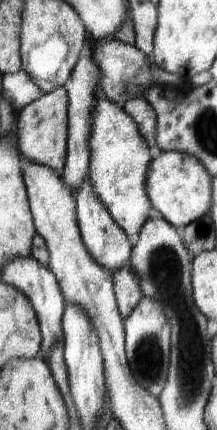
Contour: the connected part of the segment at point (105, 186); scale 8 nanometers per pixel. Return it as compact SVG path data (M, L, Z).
M98 86L96 88L96 101L92 110L92 123L90 126L89 181L92 182L94 191L107 207L113 220L125 232L131 244L137 244L137 234L140 233L143 223L155 214L146 191L147 171L152 160L153 155L145 139L139 134L135 121L122 107L117 106L115 102L111 102Z

